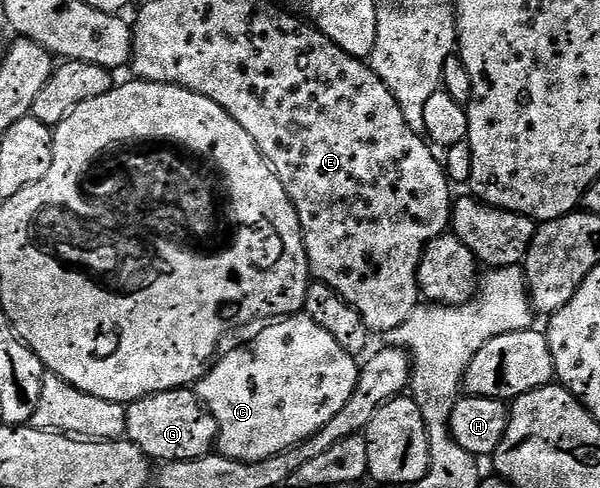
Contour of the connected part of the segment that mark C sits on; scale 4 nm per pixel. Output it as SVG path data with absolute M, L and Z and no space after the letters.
M286 315L262 327L265 328L258 333L250 355L245 351L222 354L195 387L198 399L209 408L217 422L216 450L235 461L248 463L283 453L283 449L291 449L291 445L323 429L323 425L351 401L361 372L355 356L342 349L327 329L315 325L309 315Z

